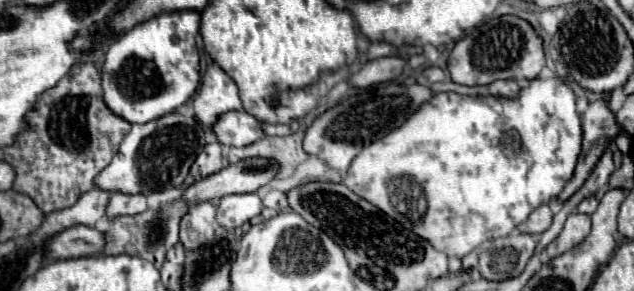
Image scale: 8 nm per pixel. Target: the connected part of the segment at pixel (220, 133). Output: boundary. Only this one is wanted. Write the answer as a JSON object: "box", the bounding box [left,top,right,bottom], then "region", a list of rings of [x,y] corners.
{"box":[213,111,265,147],"region":[[[231,111],[213,125],[217,139],[229,147],[247,147],[265,137],[261,123],[247,111]]]}

